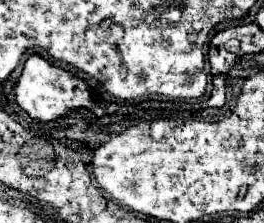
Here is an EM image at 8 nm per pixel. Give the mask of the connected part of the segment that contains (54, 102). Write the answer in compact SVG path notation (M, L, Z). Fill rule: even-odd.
M32 55L32 57L28 57L28 61L22 69L22 75L18 79L16 101L30 117L40 119L40 121L56 121L70 111L86 109L86 91L90 91L90 89L86 87L84 81L76 79L74 75L70 75L68 71L64 71L60 67L50 65L40 55Z

